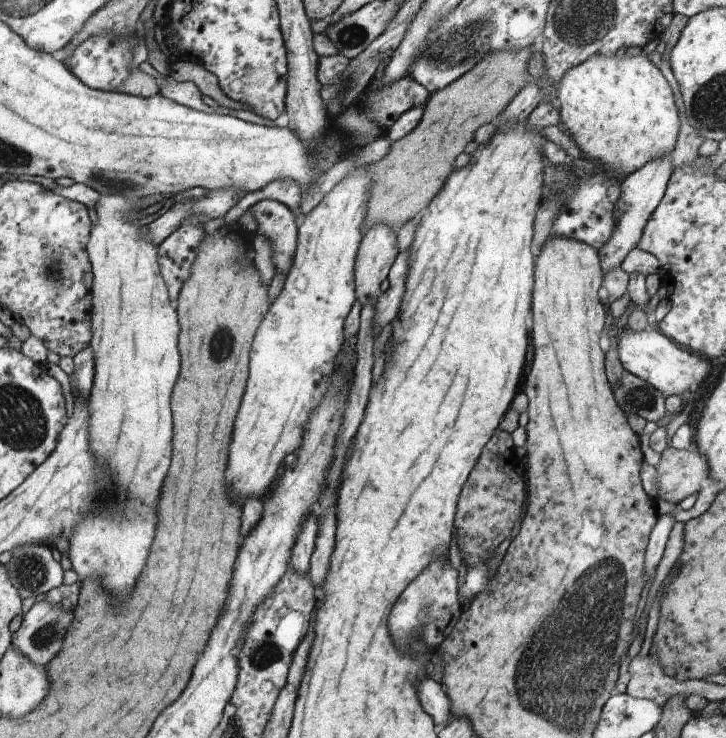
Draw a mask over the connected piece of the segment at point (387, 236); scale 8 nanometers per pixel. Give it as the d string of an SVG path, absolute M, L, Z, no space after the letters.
M374 226L364 234L354 264L354 288L362 306L377 302L383 293L380 286L389 276L398 255L397 233L388 226Z

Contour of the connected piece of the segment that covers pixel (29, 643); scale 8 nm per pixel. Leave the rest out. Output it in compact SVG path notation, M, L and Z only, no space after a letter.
M35 602L28 612L24 612L20 628L12 632L12 646L14 650L28 656L28 660L36 666L46 666L53 660L62 648L66 632L69 632L70 624L73 622L74 611L64 612L62 606L50 604L50 602Z

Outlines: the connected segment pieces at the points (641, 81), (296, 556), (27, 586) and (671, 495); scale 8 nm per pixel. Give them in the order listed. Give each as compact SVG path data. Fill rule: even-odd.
M643 52L638 54L638 56L628 56L628 54L625 54L622 58L616 55L602 56L602 54L594 54L594 56L590 56L586 62L582 62L582 64L578 64L578 66L574 66L574 68L570 68L569 71L566 71L566 76L562 76L562 80L560 80L560 84L558 84L557 87L558 99L561 102L560 124L564 127L564 132L567 131L569 133L568 136L576 143L576 146L578 146L583 154L579 163L573 162L572 165L566 164L559 168L560 172L570 168L570 172L574 174L574 176L572 176L574 182L578 182L580 178L590 178L590 176L594 176L594 174L606 174L608 178L622 182L625 178L628 178L628 176L633 175L634 172L638 172L644 164L654 162L654 160L658 160L662 158L662 156L674 152L676 144L678 144L678 136L680 136L681 122L679 121L679 112L675 105L673 90L670 88L668 78L664 75L664 72L657 66L654 66Z
M315 513L310 518L306 518L305 524L302 524L302 531L298 534L296 542L294 542L291 563L300 576L309 574L310 560L317 536L318 515Z
M24 544L18 546L14 550L10 550L12 555L11 560L4 564L8 578L12 582L12 586L16 588L20 600L24 602L28 598L36 598L44 596L55 588L60 588L64 582L64 570L60 562L54 559L51 548L44 544Z
M695 440L688 449L666 447L661 454L660 464L655 468L656 500L678 505L709 482L710 466L706 456L698 450Z

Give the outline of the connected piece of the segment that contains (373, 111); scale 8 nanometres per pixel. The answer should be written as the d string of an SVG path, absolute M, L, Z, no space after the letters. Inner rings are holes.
M404 76L376 92L369 92L367 100L363 99L362 104L366 106L370 118L387 131L405 112L414 107L423 107L429 95L425 86Z

